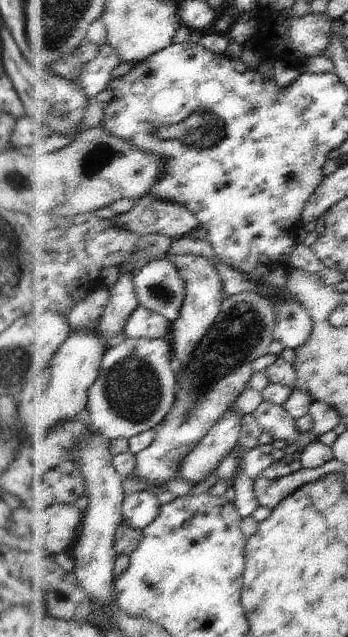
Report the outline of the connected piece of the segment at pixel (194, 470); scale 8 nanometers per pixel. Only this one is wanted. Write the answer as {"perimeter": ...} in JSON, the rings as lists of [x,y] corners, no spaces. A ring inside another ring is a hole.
{"perimeter":[[[229,410],[201,445],[182,463],[179,478],[199,485],[211,475],[217,475],[223,460],[239,447],[243,433],[243,427],[240,427],[243,416]]]}

